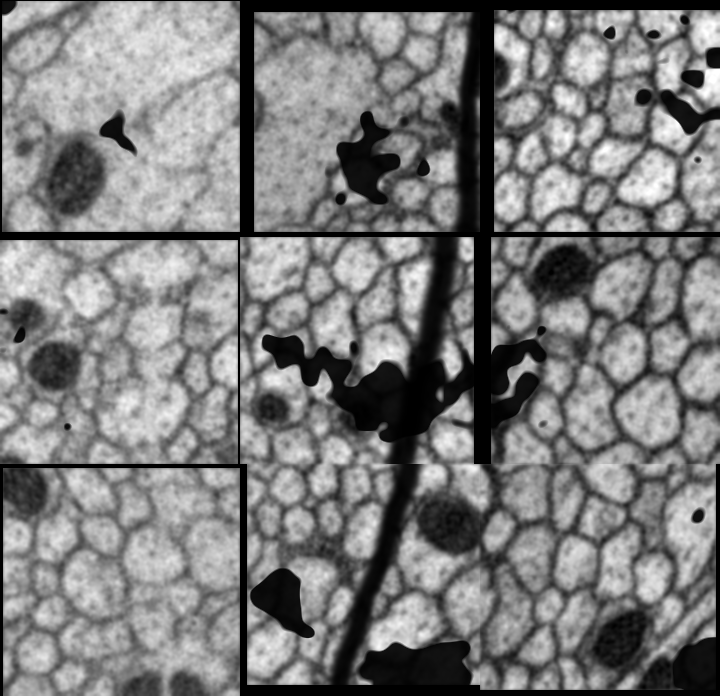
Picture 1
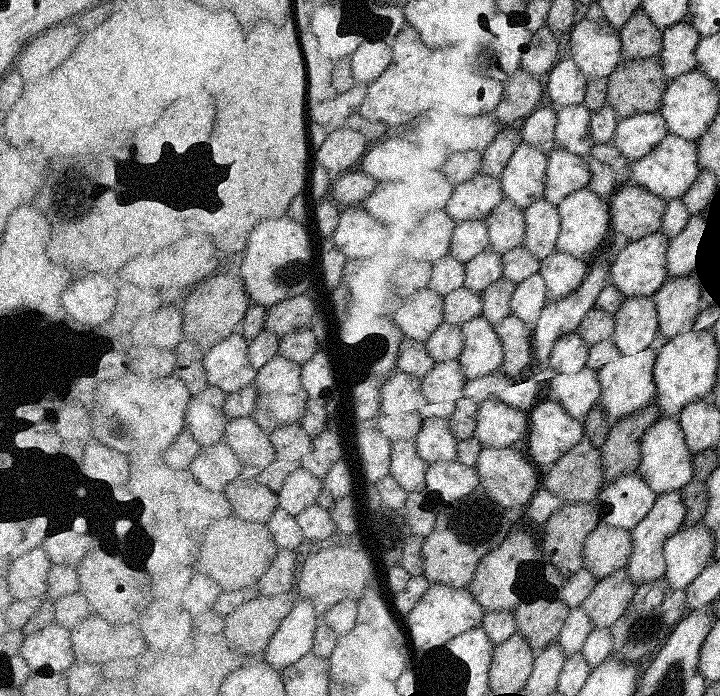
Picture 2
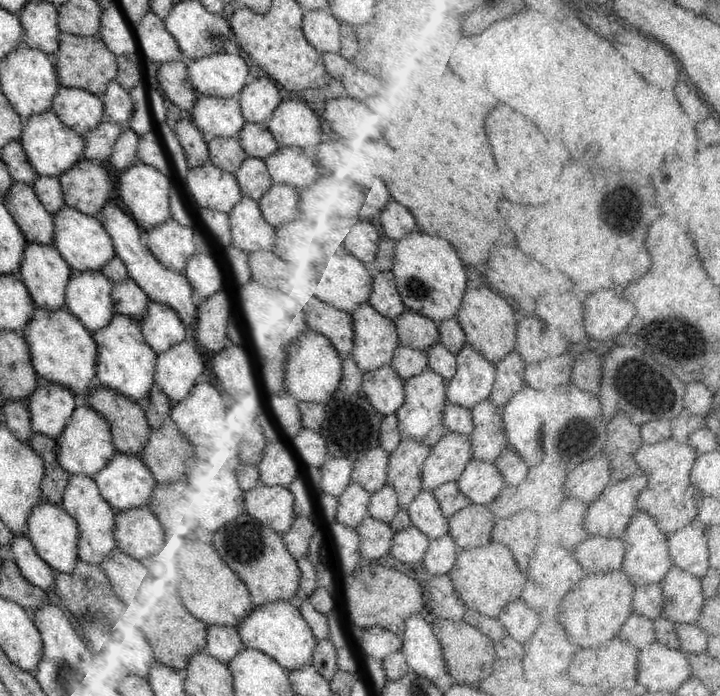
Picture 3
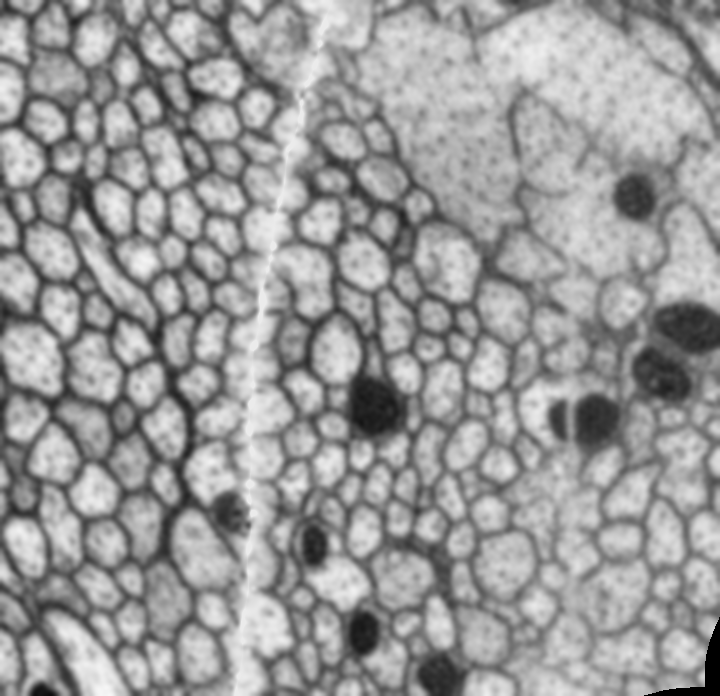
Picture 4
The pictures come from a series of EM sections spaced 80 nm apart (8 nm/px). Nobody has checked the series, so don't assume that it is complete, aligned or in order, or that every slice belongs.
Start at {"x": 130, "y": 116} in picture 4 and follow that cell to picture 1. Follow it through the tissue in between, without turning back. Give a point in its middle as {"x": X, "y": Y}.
{"x": 562, "y": 130}

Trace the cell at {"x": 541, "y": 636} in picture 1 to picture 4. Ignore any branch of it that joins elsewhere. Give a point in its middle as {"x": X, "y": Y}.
{"x": 128, "y": 618}

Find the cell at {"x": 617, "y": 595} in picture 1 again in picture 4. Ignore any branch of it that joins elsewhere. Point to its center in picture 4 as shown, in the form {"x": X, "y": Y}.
{"x": 62, "y": 528}

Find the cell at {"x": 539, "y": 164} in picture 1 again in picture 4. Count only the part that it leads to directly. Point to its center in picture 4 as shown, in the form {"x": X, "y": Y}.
{"x": 145, "y": 105}

